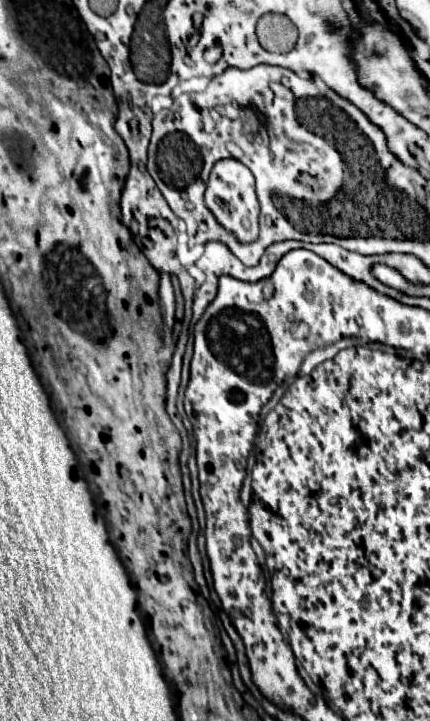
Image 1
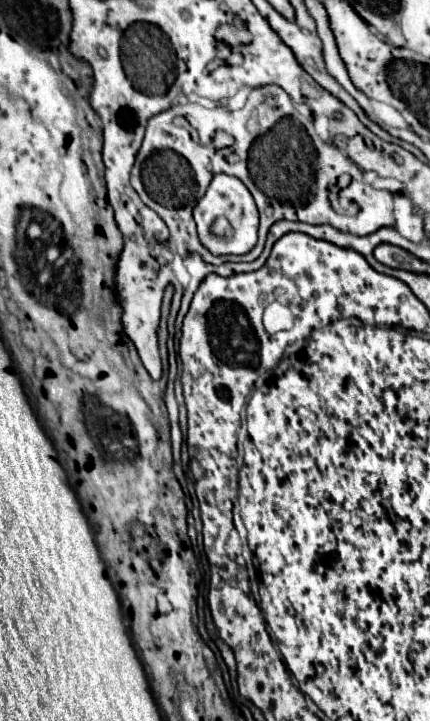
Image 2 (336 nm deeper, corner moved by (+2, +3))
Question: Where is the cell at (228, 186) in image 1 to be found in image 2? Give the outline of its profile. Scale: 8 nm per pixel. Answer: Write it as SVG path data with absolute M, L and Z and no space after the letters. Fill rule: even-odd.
M216 175L206 191L206 195L198 201L198 205L194 207L194 221L196 221L196 229L198 229L198 239L200 243L212 253L212 255L244 255L248 253L254 245L256 245L256 233L258 233L258 209L256 203L250 195L250 191L246 189L246 185L230 175ZM216 217L226 217L232 227L234 227L234 235L232 239L222 239L222 237L208 237L210 235L210 227L214 223Z

